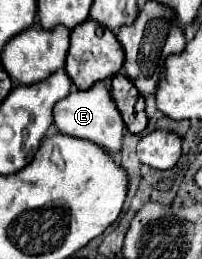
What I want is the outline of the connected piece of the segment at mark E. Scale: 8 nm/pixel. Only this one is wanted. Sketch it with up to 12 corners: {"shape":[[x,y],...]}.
{"shape":[[105,82],[53,108],[61,134],[121,152],[125,122]]}

